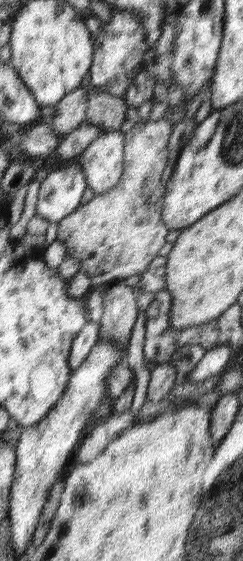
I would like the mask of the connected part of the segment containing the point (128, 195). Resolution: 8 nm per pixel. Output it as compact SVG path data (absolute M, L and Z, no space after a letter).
M141 119L140 122L136 122L135 125L125 133L125 142L124 142L124 155L123 155L123 162L125 163L124 171L122 172L122 177L120 178L119 184L115 185L108 193L96 194L88 203L78 206L78 209L75 209L68 217L64 217L62 221L58 222L58 229L57 229L57 240L61 241L67 249L68 254L72 254L75 258L78 258L78 261L81 263L81 269L86 267L86 269L94 269L94 263L98 261L98 265L100 265L100 259L102 257L110 257L110 253L114 255L114 273L87 273L91 278L92 281L90 283L91 287L96 286L109 286L115 280L122 280L132 277L132 275L140 275L146 271L148 265L151 264L151 261L158 256L158 251L160 248L166 243L166 235L169 231L169 227L160 219L160 211L162 211L162 205L160 205L160 201L162 201L162 197L166 192L166 188L160 184L160 179L162 179L162 175L164 175L164 169L166 169L166 163L168 159L168 150L167 150L167 143L168 138L170 137L170 133L172 131L172 123L170 123L166 119L159 119L156 121L150 121L149 119L143 120Z

